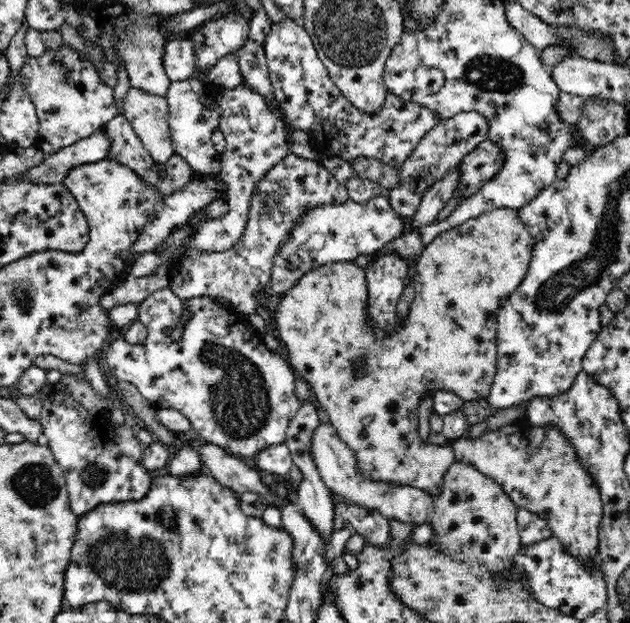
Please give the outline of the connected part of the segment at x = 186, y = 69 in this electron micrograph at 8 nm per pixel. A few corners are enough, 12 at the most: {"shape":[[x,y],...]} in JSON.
{"shape":[[172,41],[164,51],[164,69],[172,83],[196,73],[192,41]]}

